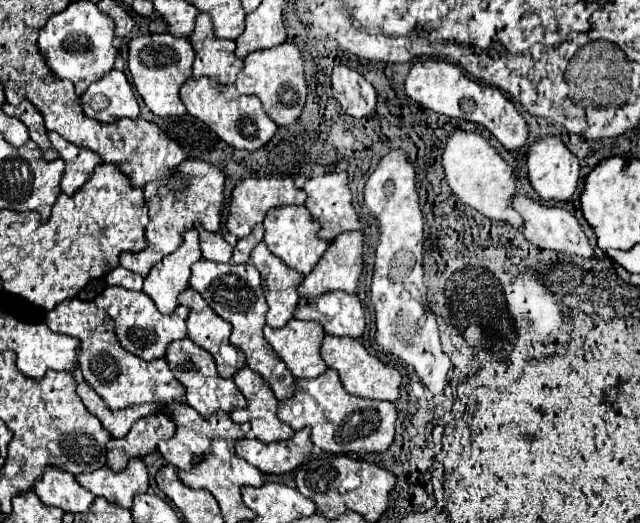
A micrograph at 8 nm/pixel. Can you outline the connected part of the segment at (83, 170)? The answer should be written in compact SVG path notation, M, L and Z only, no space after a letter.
M49 131L49 141L59 151L61 159L67 165L63 181L61 181L61 191L65 195L73 195L93 175L93 169L95 169L95 165L101 163L101 159L99 159L99 155L95 155L93 151L89 151L85 147L71 145L59 133Z

